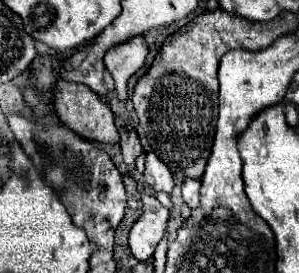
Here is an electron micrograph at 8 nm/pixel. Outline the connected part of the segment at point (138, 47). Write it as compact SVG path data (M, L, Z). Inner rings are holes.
M142 36L132 38L124 44L118 44L112 50L108 50L108 54L104 58L104 66L110 72L110 76L114 78L116 94L120 100L126 100L128 78L144 66L146 54L148 54L148 44L144 42Z

